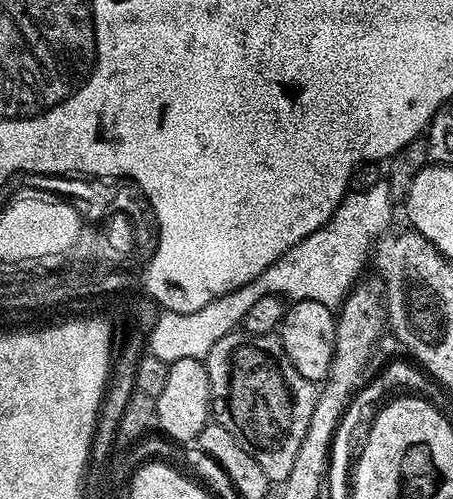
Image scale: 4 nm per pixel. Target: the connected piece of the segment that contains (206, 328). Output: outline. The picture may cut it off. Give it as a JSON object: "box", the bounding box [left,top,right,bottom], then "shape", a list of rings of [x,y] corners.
{"box":[149,181,394,364],"shape":[[[386,181],[372,185],[372,189],[351,190],[325,225],[288,249],[288,253],[284,253],[248,285],[212,300],[204,305],[204,309],[196,309],[196,313],[162,313],[150,335],[149,354],[167,364],[185,359],[205,360],[212,345],[235,330],[245,320],[248,309],[265,295],[281,295],[290,301],[320,301],[320,305],[341,308],[346,296],[359,282],[358,274],[371,258],[376,241],[389,232],[386,230],[394,219],[394,204]]]}

